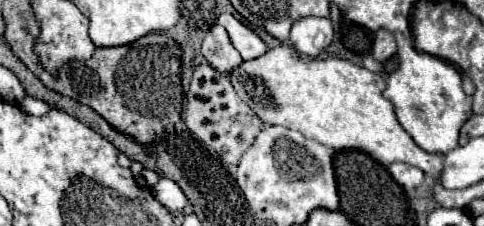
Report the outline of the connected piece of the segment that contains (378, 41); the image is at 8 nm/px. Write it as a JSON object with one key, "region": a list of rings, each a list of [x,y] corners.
{"region":[[[380,29],[376,33],[376,39],[374,39],[374,45],[372,45],[372,57],[378,61],[378,63],[384,63],[384,59],[392,57],[396,53],[396,43],[394,43],[394,37]]]}

